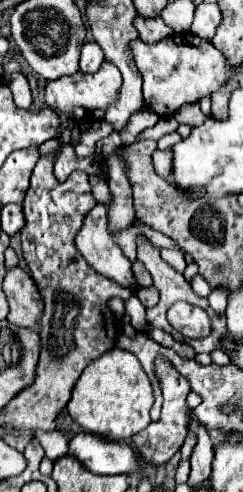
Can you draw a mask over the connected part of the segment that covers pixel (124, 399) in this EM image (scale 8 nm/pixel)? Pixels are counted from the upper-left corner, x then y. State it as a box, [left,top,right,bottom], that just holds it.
[68,347,152,441]

